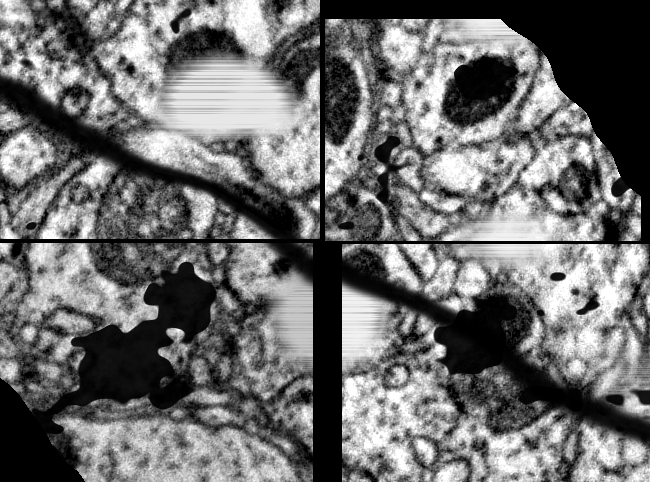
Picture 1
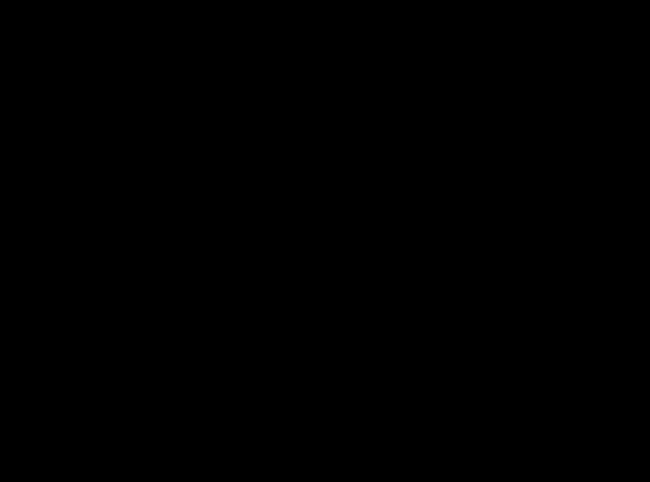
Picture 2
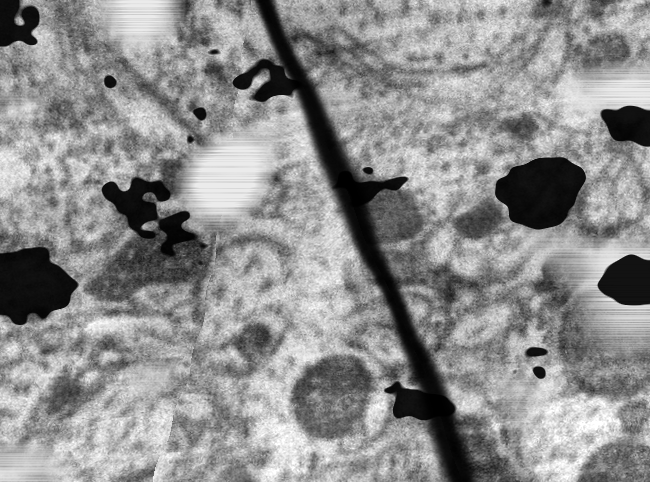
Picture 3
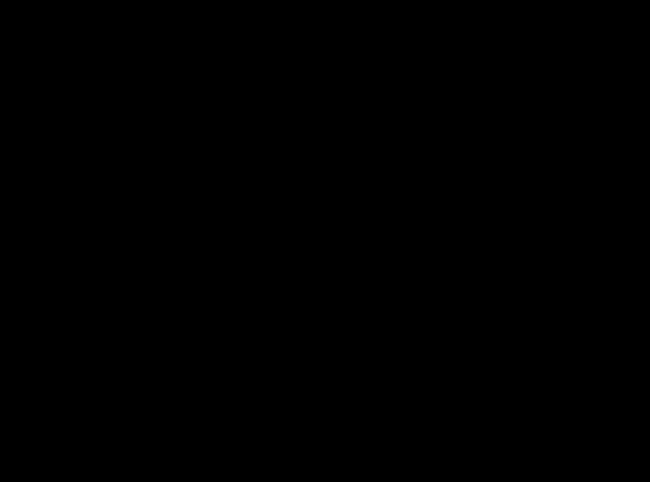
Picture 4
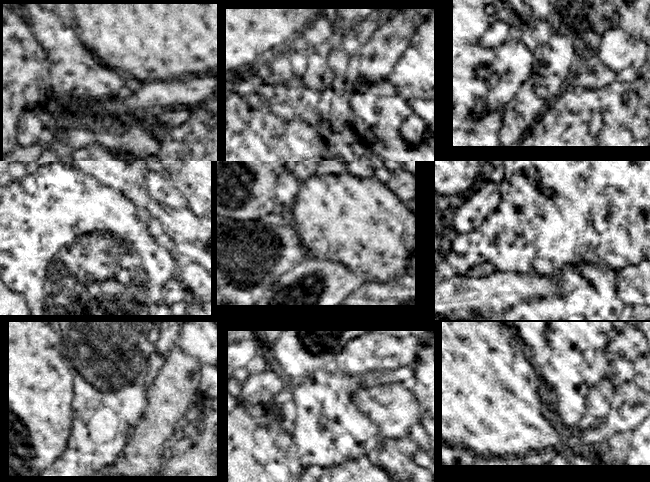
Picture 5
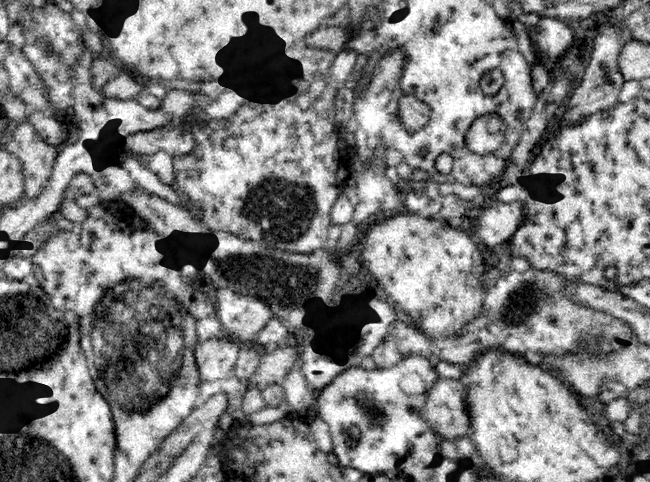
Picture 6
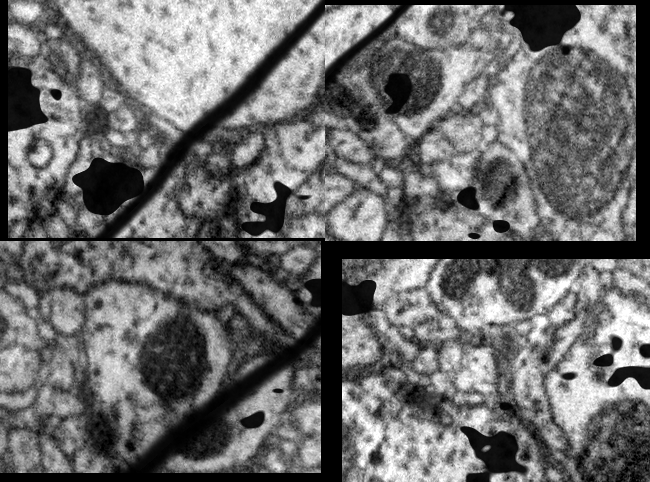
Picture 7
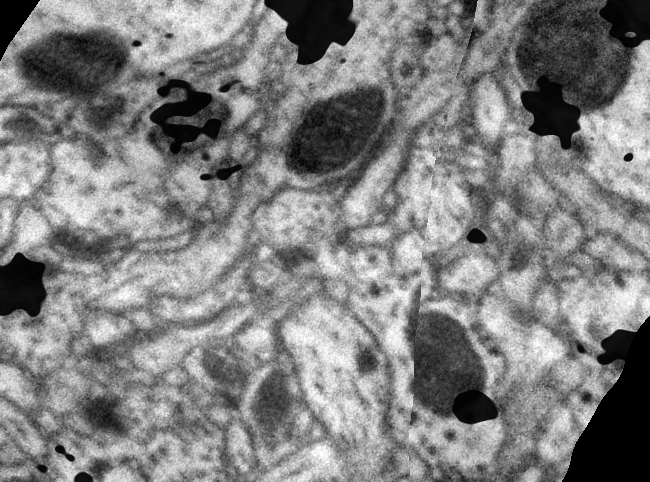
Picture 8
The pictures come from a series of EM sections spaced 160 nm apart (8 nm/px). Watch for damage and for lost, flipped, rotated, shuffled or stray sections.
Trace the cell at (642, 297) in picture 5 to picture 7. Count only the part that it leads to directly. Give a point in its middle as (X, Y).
(67, 310)

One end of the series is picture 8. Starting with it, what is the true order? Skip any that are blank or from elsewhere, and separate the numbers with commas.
8, 3, 6, 5, 7, 1

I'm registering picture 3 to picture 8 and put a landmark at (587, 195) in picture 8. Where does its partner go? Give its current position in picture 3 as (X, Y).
(490, 447)

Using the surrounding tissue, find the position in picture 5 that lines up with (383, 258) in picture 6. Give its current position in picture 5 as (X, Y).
(331, 230)

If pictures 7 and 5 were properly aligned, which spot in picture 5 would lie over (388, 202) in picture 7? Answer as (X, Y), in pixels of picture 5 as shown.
(290, 410)

